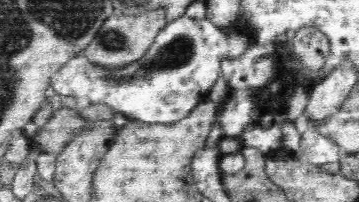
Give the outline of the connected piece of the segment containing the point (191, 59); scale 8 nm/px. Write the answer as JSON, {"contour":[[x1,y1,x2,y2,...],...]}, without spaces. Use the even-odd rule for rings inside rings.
{"contour":[[180,16,158,32,155,41,140,60,120,70,106,70,103,66,90,62,83,53,80,53,70,58,53,74,50,85,58,94,67,97,86,96,92,103,107,104,115,112,126,114,126,118,142,120,148,124,169,125,186,118,195,106,209,100,210,88,221,77,222,60,238,58,246,53,248,40,246,35,226,35,222,29,206,19,197,20]]}

